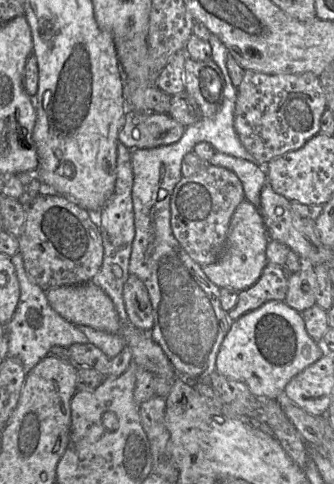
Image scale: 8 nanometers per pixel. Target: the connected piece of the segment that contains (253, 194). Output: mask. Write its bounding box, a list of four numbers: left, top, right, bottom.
[208,152,267,209]

